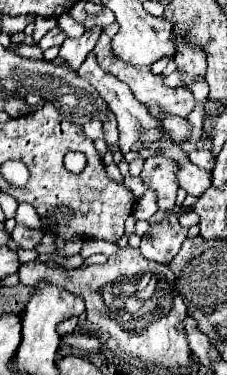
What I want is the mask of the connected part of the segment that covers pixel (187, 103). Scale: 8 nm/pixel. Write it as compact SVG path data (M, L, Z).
M117 23L109 25L109 27L101 33L101 37L99 37L99 41L97 41L95 49L93 49L95 55L97 55L97 61L99 61L99 65L101 65L101 69L107 71L107 73L111 73L111 75L115 75L115 77L121 79L123 83L127 83L127 85L131 87L135 99L137 99L139 103L143 103L155 119L159 119L161 115L167 115L167 113L169 113L169 115L187 117L187 115L193 111L193 107L195 107L195 99L193 99L191 91L189 91L187 87L175 87L175 89L171 89L171 87L167 87L165 81L163 81L165 77L163 77L163 75L153 75L149 67L129 65L129 63L123 63L121 59L117 59L117 57L113 55L113 51L111 51L111 41L113 41L113 35L115 35L115 33L117 33Z

